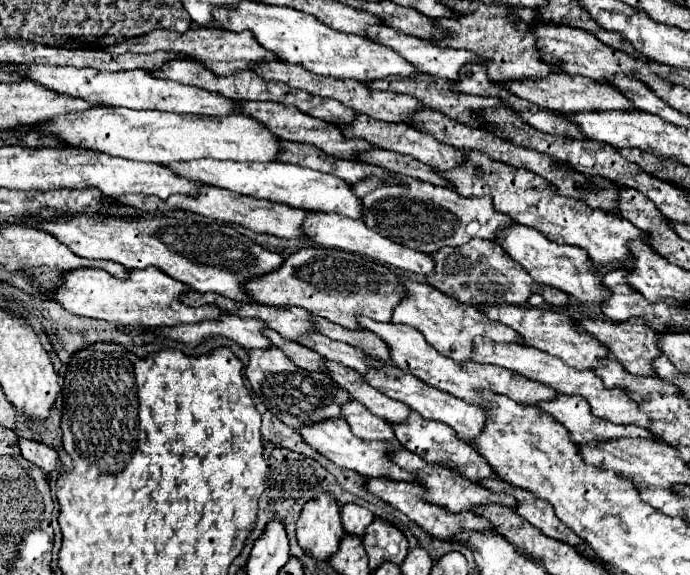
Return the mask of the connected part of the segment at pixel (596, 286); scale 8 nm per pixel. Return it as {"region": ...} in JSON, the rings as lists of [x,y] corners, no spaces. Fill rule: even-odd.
{"region":[[[511,226],[507,230],[501,232],[501,236],[497,238],[497,242],[507,250],[507,254],[519,262],[533,280],[545,284],[545,286],[553,286],[559,288],[563,292],[567,292],[569,296],[575,296],[581,302],[593,302],[593,304],[601,304],[605,302],[611,292],[609,288],[605,288],[605,284],[601,284],[601,272],[593,266],[593,262],[589,260],[589,254],[577,246],[561,246],[557,242],[551,242],[549,238],[545,238],[541,232],[529,228],[529,226]]]}

